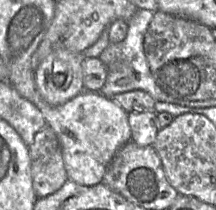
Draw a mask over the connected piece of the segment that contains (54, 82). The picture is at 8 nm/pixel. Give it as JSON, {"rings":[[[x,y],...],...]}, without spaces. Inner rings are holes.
{"rings":[[[57,50],[44,58],[34,71],[34,80],[40,96],[50,105],[59,106],[82,91],[82,53]]]}

